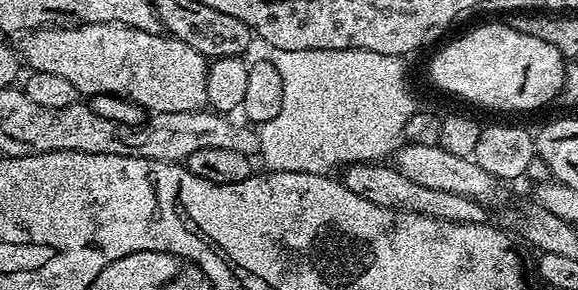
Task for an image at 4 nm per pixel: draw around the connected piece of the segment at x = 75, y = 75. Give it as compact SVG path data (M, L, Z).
M92 23L91 25L71 25L69 27L47 27L29 30L21 38L20 57L30 64L33 71L49 71L52 75L60 75L76 86L79 94L111 93L114 97L127 97L138 105L150 109L151 114L175 113L176 111L192 111L207 108L206 82L207 58L200 55L188 43L162 33L140 31L136 27L117 25L116 23Z

